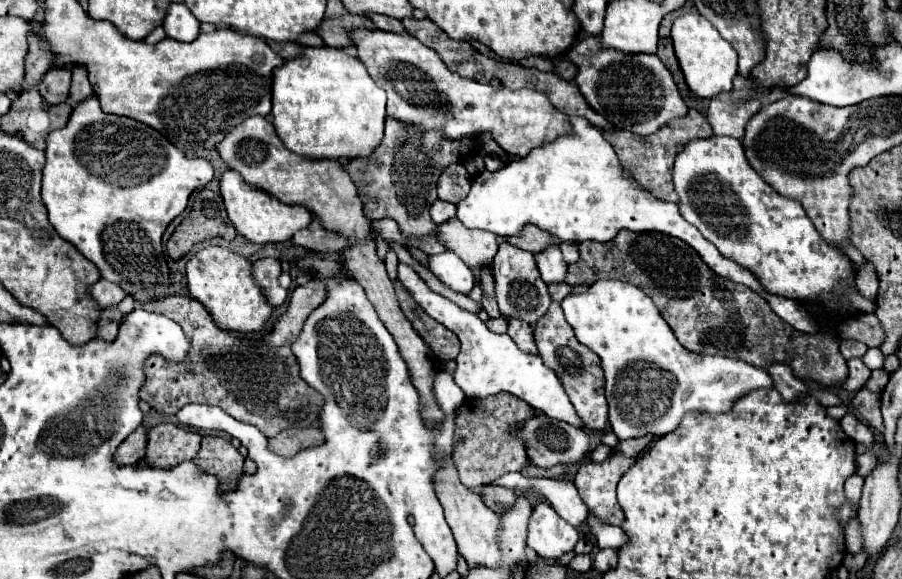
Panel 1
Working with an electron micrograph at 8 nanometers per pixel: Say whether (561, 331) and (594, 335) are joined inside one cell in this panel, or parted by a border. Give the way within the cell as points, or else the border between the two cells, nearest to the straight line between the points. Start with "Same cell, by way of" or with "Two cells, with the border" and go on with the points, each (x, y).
Two cells, with the border (560, 302), (564, 316), (566, 317), (568, 324), (570, 324), (570, 326), (572, 326), (572, 328), (574, 329), (574, 334), (577, 338)

